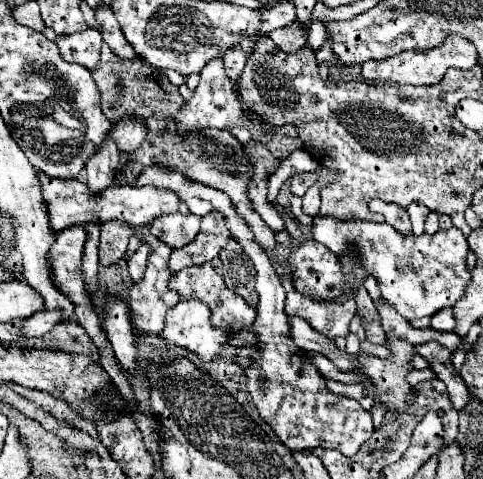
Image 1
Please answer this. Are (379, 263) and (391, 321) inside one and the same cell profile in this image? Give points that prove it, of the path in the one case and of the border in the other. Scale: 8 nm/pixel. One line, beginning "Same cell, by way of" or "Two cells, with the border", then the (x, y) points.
Two cells, with the border (368, 275), (377, 281), (383, 300), (393, 306), (405, 320), (410, 321)

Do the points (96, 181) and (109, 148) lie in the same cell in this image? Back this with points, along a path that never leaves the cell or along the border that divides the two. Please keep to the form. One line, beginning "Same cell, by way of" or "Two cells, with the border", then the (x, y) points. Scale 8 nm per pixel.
Same cell, by way of (92, 171)

